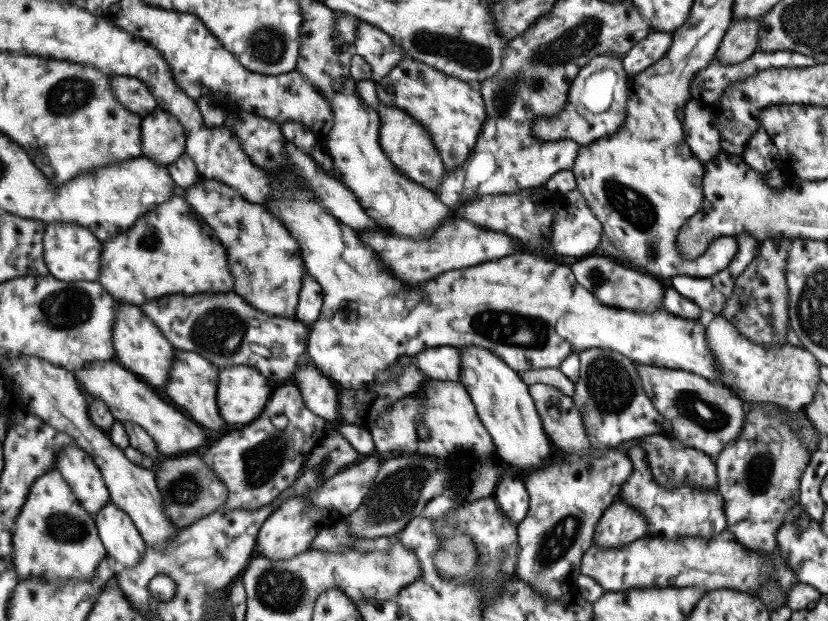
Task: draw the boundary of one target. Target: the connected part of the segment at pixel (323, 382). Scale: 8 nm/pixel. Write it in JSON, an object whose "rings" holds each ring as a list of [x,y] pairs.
{"rings":[[[309,364],[297,365],[289,382],[299,390],[303,405],[311,413],[341,424],[341,416],[337,412],[337,385],[323,377],[319,369]]]}

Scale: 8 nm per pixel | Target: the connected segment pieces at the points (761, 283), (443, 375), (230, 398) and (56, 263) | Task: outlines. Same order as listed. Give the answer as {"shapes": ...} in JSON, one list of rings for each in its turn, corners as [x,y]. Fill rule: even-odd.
{"shapes":[[[[777,235],[759,243],[759,255],[736,276],[733,292],[727,297],[720,315],[747,340],[764,346],[785,344],[785,330],[790,326],[788,315],[788,288],[784,270],[788,257],[789,239]]],[[[427,347],[413,356],[413,364],[423,379],[456,382],[459,379],[458,354],[456,347]]],[[[231,366],[217,372],[215,406],[227,424],[248,424],[263,411],[271,395],[267,379],[247,366]]],[[[47,222],[42,236],[41,257],[48,273],[57,280],[95,281],[100,267],[102,242],[86,228],[68,222]]]]}

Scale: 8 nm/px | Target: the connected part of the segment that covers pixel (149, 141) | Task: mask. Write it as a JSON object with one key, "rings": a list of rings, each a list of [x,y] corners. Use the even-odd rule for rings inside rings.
{"rings":[[[153,109],[140,122],[141,156],[167,166],[184,153],[184,135],[179,121],[165,110]]]}

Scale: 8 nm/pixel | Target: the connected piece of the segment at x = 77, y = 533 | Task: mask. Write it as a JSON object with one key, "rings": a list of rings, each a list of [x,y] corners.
{"rings":[[[55,468],[38,476],[14,518],[11,531],[12,563],[17,580],[89,580],[106,556],[93,516],[75,499],[69,485]]]}

